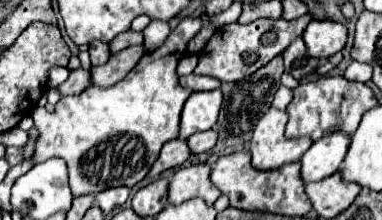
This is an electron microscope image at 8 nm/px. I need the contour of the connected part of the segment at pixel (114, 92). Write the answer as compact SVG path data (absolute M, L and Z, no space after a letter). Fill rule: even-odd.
M183 18L177 28L169 34L169 38L155 50L147 52L139 64L117 84L109 88L89 86L85 92L77 96L63 96L57 102L55 112L47 112L45 106L37 106L33 110L35 126L39 128L39 140L33 154L35 162L43 162L49 158L65 160L69 168L69 188L73 196L89 194L89 192L103 192L113 186L135 186L141 182L151 166L155 164L161 146L171 138L179 136L179 118L185 100L189 98L191 90L179 86L177 64L187 54L189 40L201 30L201 18Z

